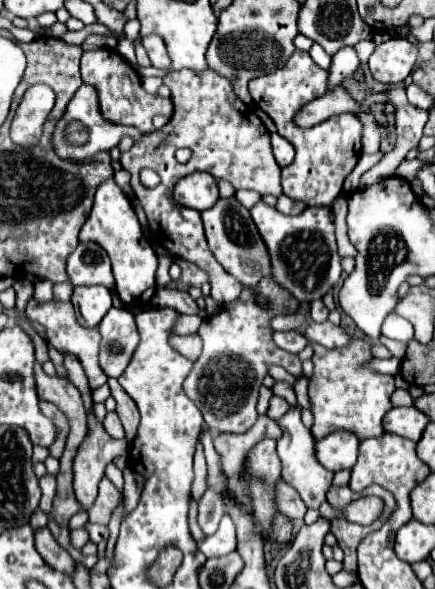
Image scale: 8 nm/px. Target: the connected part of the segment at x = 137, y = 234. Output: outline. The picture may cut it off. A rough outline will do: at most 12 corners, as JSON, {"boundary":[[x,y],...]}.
{"boundary":[[123,190],[95,194],[79,242],[111,258],[123,304],[155,294],[157,254]]}

